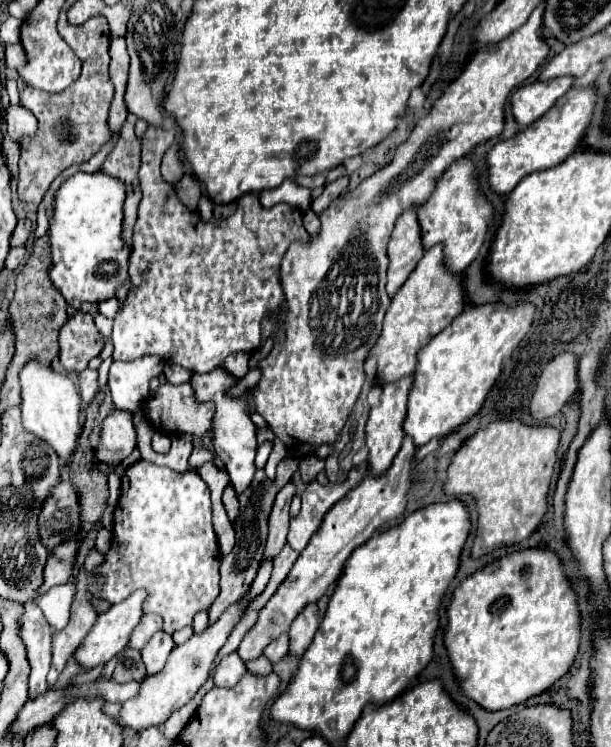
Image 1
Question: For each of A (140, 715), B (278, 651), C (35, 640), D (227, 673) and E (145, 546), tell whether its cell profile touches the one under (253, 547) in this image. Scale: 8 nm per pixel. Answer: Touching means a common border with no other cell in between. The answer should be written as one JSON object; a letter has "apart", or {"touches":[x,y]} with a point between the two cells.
{"A":{"touches":[228,607]},"B":"apart","C":"apart","D":"apart","E":{"touches":[219,583]}}

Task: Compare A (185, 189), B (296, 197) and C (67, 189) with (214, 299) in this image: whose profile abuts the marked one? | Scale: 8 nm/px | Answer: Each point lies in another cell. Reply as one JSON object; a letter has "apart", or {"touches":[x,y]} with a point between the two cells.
{"A":{"touches":[181,200]},"B":{"touches":[277,204]},"C":{"touches":[129,262]}}

